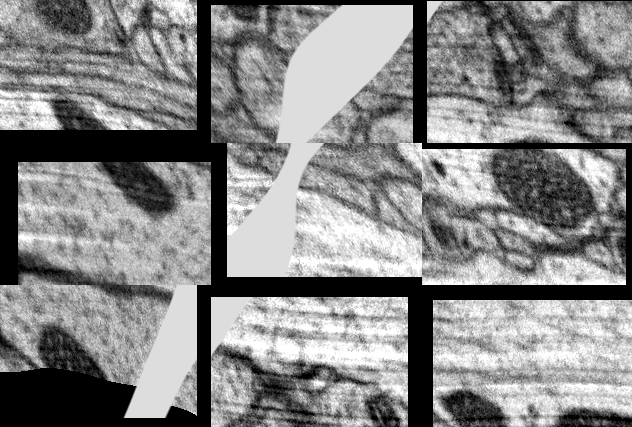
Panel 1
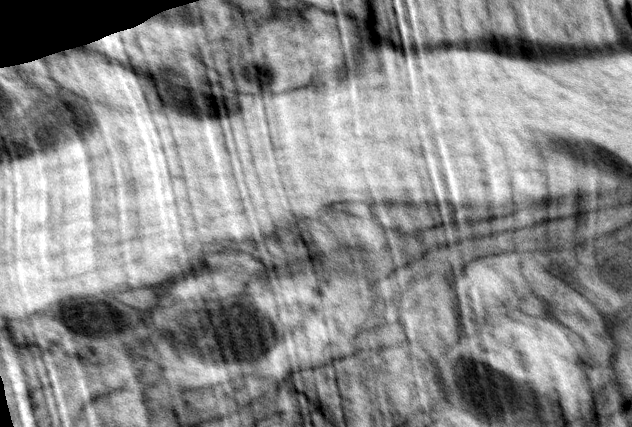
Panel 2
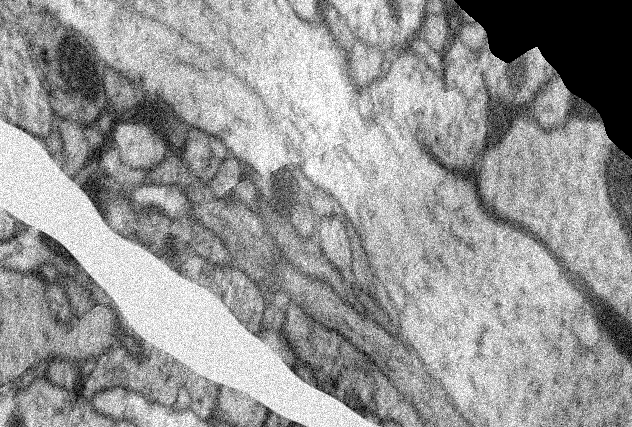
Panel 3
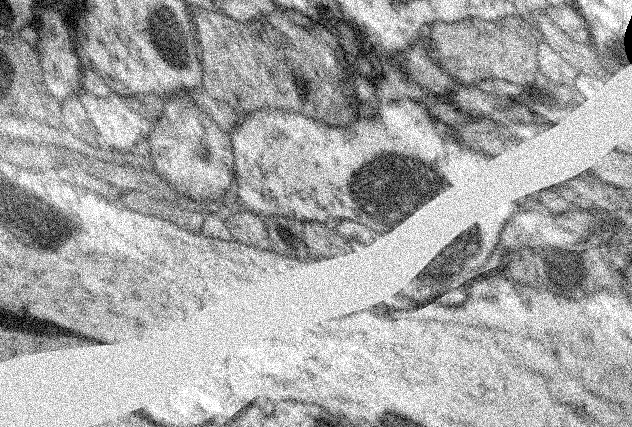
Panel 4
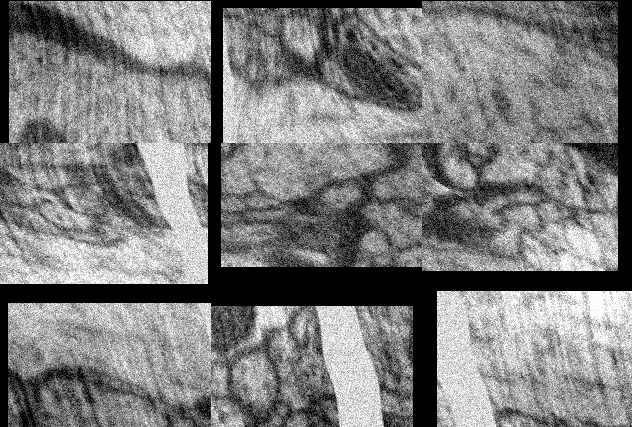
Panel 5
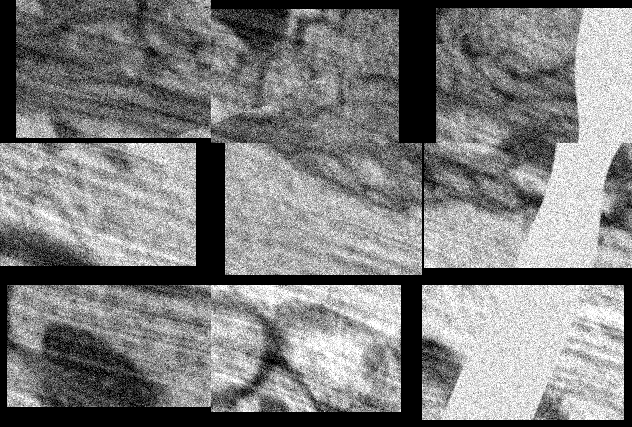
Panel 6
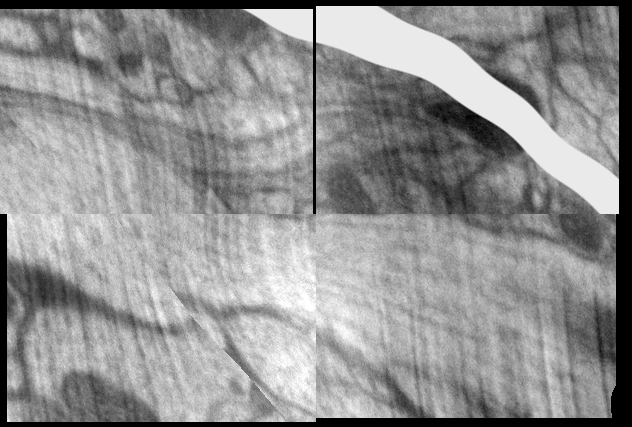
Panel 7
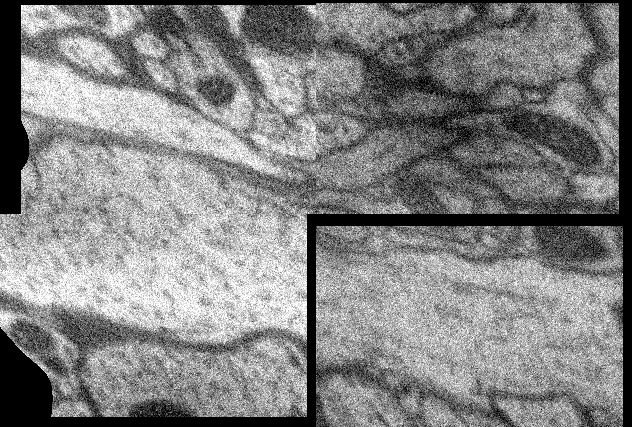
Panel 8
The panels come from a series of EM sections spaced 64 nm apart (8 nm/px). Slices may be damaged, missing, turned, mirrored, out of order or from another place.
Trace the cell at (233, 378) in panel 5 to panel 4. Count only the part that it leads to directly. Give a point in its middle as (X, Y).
(194, 155)

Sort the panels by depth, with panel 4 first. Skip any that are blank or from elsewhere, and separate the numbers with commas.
4, 1, 2, 6, 5, 3, 7, 8

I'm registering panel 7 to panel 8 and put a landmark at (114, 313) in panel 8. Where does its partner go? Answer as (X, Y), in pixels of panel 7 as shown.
(71, 271)

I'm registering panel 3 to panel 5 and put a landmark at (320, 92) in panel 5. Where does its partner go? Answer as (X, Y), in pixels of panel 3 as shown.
(146, 88)

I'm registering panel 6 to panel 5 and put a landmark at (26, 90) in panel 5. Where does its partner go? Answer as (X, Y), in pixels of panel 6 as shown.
(42, 301)

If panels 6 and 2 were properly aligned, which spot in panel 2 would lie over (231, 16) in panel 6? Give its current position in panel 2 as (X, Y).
(514, 387)

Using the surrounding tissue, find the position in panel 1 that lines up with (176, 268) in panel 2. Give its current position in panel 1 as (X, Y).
(554, 255)

